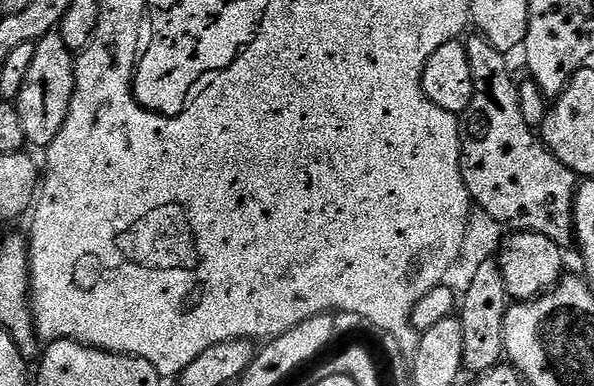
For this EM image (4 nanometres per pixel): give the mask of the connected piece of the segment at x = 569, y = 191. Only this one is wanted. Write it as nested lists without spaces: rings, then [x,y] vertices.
[[[482,35],[468,36],[465,44],[469,63],[473,71],[473,99],[467,110],[461,114],[459,123],[459,166],[465,187],[472,202],[478,208],[493,215],[504,227],[515,231],[540,233],[553,239],[561,247],[566,246],[573,237],[573,206],[577,188],[577,175],[561,159],[557,159],[551,150],[543,144],[540,134],[521,115],[519,85],[511,78],[508,58],[489,39]]]

